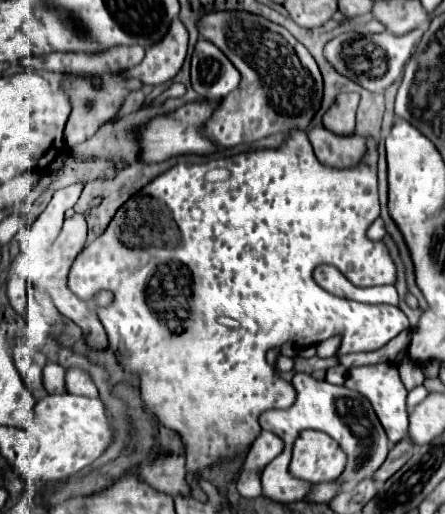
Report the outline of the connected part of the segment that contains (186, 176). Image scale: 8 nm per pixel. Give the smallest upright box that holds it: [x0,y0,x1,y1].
[68,129,410,473]

